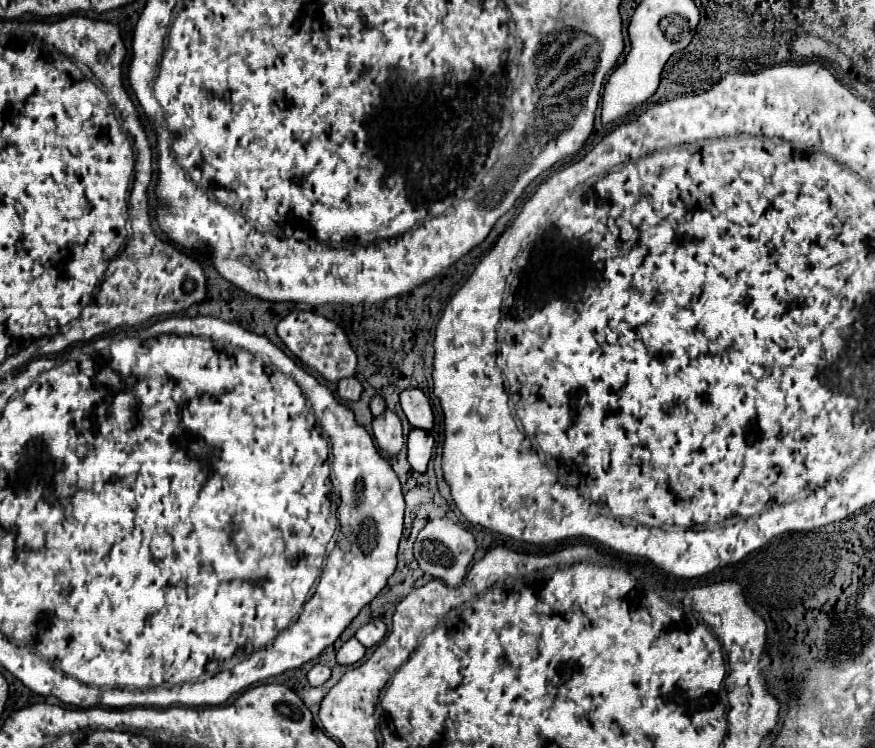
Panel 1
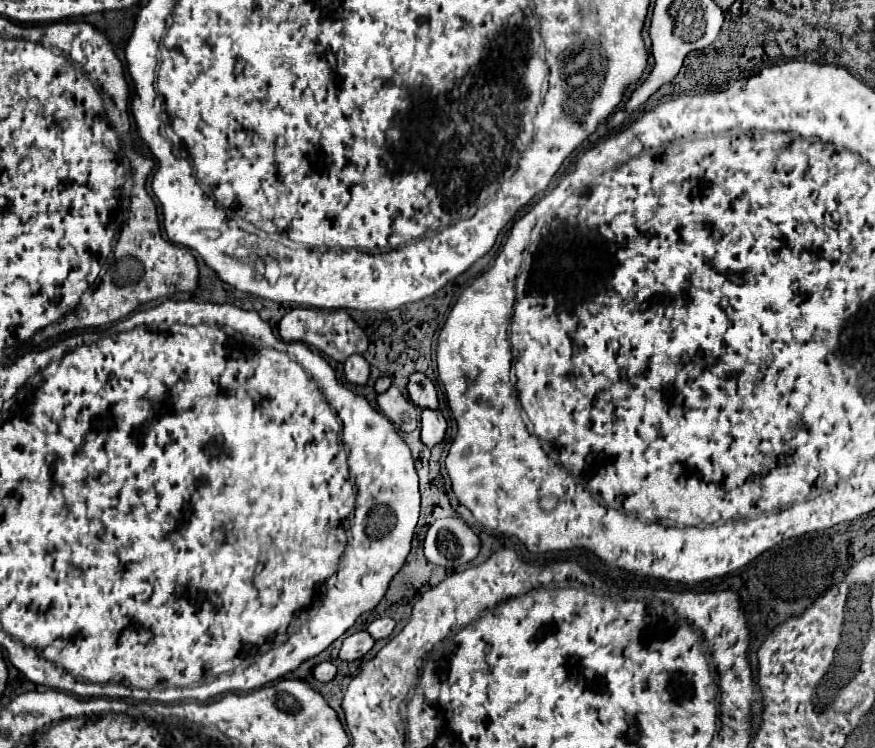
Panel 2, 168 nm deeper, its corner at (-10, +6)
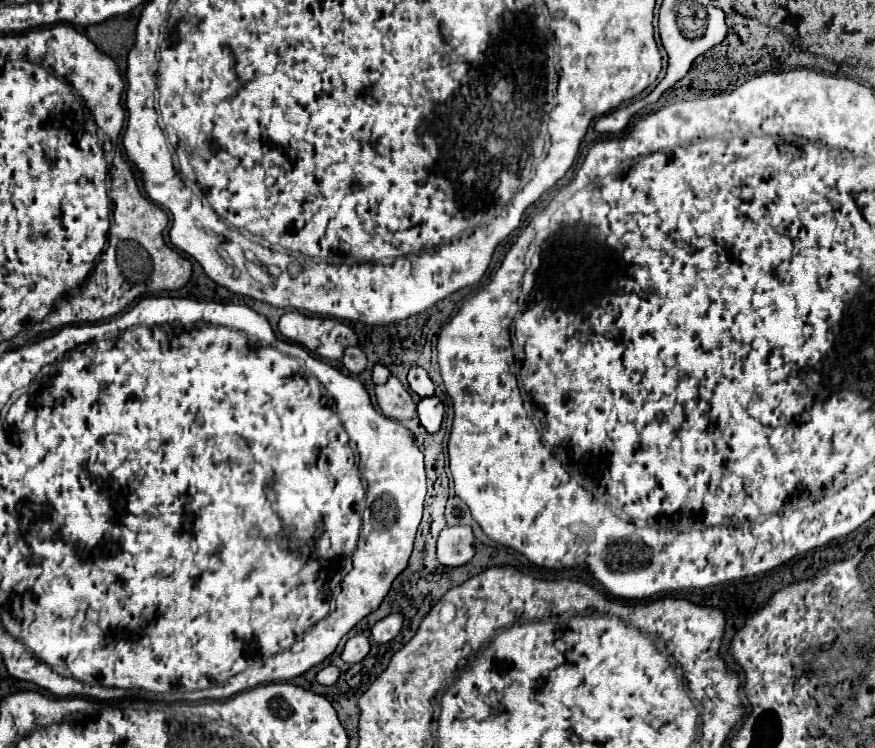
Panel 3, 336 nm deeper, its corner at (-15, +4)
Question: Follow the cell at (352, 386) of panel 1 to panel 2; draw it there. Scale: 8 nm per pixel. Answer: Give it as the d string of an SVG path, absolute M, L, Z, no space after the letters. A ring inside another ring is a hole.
M352 355L344 363L344 375L352 385L366 385L370 377L370 365L362 355Z

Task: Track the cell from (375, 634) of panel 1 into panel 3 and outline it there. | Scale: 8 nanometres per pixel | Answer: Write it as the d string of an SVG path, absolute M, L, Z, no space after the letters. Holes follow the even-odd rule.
M391 613L373 625L371 637L377 643L387 643L399 635L401 627L403 627L403 613Z

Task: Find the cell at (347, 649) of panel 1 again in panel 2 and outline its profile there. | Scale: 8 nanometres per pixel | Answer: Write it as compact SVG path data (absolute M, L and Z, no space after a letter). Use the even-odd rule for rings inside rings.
M358 631L358 633L344 639L342 649L340 649L340 659L354 661L354 659L366 655L372 649L372 645L374 645L374 639L370 637L370 633L368 631Z

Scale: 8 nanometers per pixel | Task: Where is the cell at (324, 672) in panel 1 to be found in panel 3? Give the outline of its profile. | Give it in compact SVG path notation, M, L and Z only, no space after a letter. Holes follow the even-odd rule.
M327 665L317 673L317 681L321 685L333 685L339 679L339 669L335 665Z

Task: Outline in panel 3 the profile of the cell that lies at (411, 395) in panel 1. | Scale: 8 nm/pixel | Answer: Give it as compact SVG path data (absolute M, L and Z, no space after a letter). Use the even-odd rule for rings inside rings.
M411 367L407 381L409 381L411 391L415 391L419 397L431 397L433 395L435 385L433 385L433 381L429 379L429 375L423 367Z

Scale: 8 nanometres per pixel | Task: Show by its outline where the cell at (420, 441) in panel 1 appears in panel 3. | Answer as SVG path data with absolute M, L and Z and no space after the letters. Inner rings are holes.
M423 397L417 403L417 417L421 421L421 425L429 431L435 433L441 427L441 419L443 419L443 403L439 397Z

